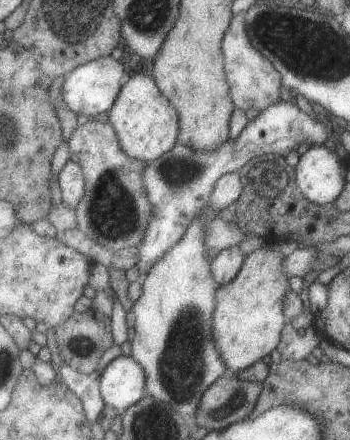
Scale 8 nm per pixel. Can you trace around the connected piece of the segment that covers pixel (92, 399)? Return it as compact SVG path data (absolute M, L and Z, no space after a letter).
M61 357L58 374L60 380L80 397L84 405L84 414L91 423L99 421L107 403L102 395L101 375L102 371L96 370L91 374L85 374L72 367Z

